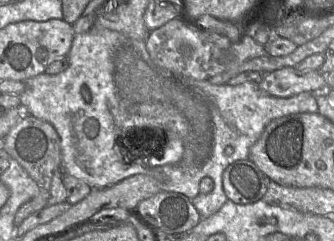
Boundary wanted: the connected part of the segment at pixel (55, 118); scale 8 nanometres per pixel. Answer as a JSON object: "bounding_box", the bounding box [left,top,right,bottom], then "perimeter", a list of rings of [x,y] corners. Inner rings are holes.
{"bounding_box":[19,25,318,219],"perimeter":[[[94,25],[87,32],[75,34],[67,58],[69,66],[65,71],[59,74],[42,73],[27,79],[24,82],[26,88],[19,95],[25,113],[50,123],[57,131],[61,146],[62,180],[63,174],[67,174],[86,182],[92,189],[102,189],[115,185],[133,175],[147,175],[156,180],[161,191],[180,193],[189,198],[201,219],[217,213],[226,203],[228,199],[223,190],[223,172],[229,165],[239,160],[249,159],[250,148],[257,142],[272,120],[297,113],[318,113],[318,104],[314,93],[302,92],[291,97],[281,98],[262,92],[258,84],[254,82],[230,86],[228,84],[214,85],[208,80],[195,80],[157,66],[149,56],[145,41],[132,39],[114,30],[96,29]],[[203,178],[210,178],[214,182],[213,190],[204,195],[199,192],[199,184]]]}

